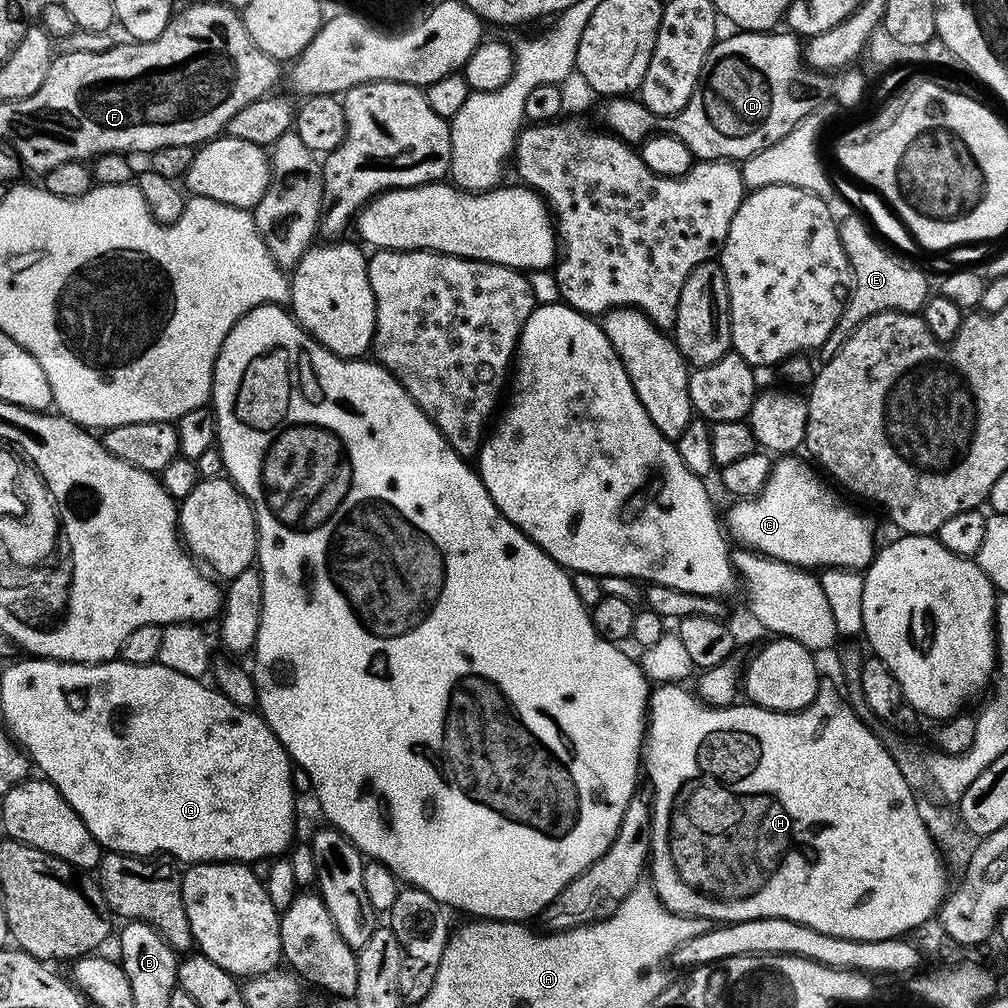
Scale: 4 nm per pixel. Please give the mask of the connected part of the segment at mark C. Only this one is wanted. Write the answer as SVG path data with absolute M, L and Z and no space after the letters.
M781 455L773 463L772 473L761 492L733 503L736 505L729 510L728 520L726 516L731 539L740 540L736 542L743 547L792 564L795 568L867 569L878 551L871 522L862 513L855 512L835 487L827 488L820 481L821 473L807 459L799 460L798 456Z

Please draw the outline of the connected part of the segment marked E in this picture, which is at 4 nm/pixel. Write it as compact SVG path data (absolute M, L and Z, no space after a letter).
M847 220L840 231L840 237L844 240L842 250L852 267L852 290L847 304L844 305L844 313L840 315L840 321L834 330L830 330L826 342L818 350L824 360L834 358L834 354L838 354L840 349L842 334L854 331L866 318L883 312L919 313L930 295L928 276L920 266L904 269L903 266L895 264L891 257L884 256L883 252L868 239L860 221Z

